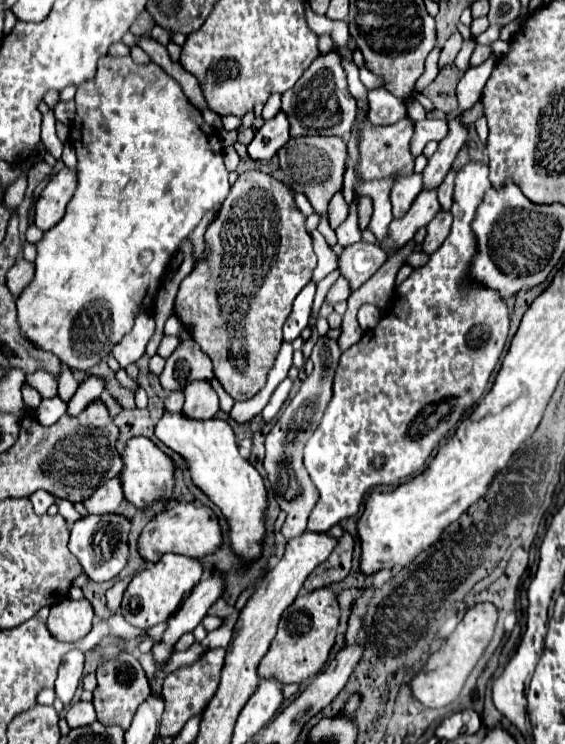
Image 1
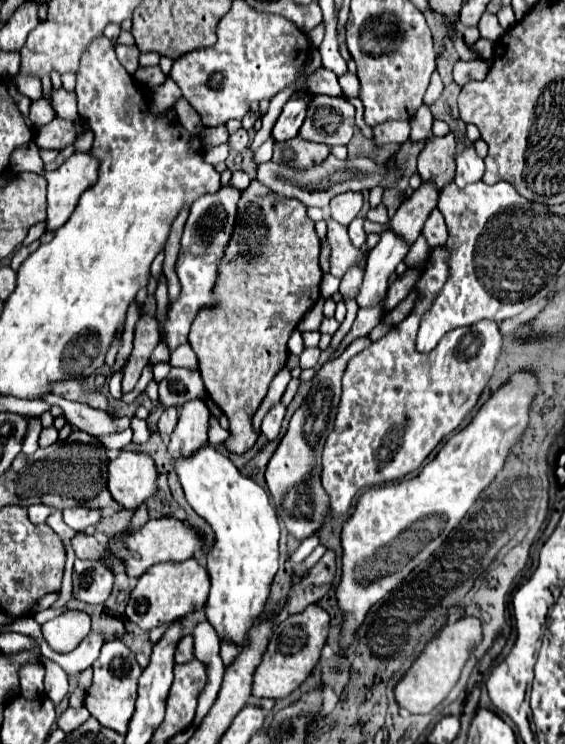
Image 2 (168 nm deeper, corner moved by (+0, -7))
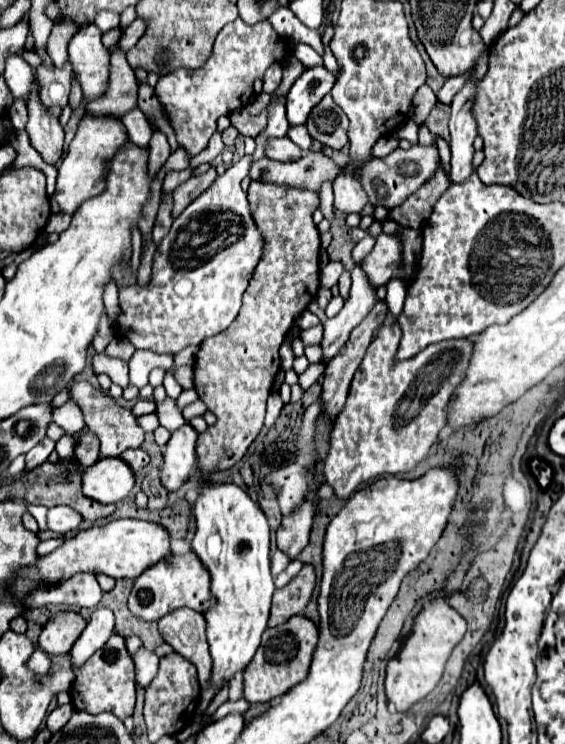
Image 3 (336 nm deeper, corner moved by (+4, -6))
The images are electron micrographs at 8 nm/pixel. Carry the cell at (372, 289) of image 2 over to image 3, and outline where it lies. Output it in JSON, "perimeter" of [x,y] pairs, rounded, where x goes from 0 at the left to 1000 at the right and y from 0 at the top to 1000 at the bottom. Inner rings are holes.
{"perimeter":[[[627,358],[619,363],[619,374],[623,374],[619,401],[591,427],[577,426],[573,417],[563,414],[559,403],[545,410],[543,417],[559,422],[573,438],[570,484],[588,484],[598,476],[598,470],[612,462],[619,446],[644,430],[644,425],[658,417],[658,411],[669,403],[662,384],[655,384],[655,374],[648,374],[648,366],[637,358]]]}

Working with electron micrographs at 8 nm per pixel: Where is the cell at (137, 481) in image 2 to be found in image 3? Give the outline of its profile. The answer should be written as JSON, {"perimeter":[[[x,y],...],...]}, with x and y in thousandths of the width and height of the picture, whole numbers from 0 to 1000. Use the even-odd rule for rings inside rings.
{"perimeter":[[[177,616],[145,640],[145,661],[181,677],[223,672],[237,651],[237,632],[216,616]]]}

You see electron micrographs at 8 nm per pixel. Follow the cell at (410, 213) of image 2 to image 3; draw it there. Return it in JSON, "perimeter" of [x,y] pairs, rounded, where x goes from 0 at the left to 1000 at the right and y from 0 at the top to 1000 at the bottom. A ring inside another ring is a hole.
{"perimeter":[[[673,315],[662,336],[641,352],[641,363],[651,368],[662,387],[683,382],[708,360],[712,352],[712,317]]]}

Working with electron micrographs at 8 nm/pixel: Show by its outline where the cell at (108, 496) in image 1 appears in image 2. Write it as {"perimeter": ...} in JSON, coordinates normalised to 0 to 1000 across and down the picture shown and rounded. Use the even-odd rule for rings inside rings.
{"perimeter":[[[127,681],[110,687],[110,698],[131,714],[149,714],[152,708],[170,706],[177,700],[177,687],[163,687],[152,681]]]}

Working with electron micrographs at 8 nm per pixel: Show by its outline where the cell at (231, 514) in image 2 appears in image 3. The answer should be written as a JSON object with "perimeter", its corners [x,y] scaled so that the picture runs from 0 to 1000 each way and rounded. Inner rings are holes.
{"perimeter":[[[354,648],[354,664],[343,675],[350,702],[340,739],[368,763],[382,812],[361,823],[365,855],[375,882],[375,919],[358,930],[350,960],[361,960],[393,917],[404,917],[421,901],[432,901],[460,868],[460,855],[474,841],[478,809],[488,793],[478,769],[478,707],[467,685],[418,651]]]}

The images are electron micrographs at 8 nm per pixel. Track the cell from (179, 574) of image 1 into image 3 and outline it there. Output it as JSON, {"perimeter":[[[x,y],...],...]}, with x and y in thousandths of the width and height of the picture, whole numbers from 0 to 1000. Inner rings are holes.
{"perimeter":[[[343,742],[333,745],[301,745],[290,753],[276,755],[273,761],[258,763],[241,780],[237,790],[227,804],[230,823],[258,836],[280,836],[287,828],[315,820],[315,817],[340,817],[347,823],[361,823],[379,815],[379,804],[372,798],[372,772],[358,761],[354,750]]]}

